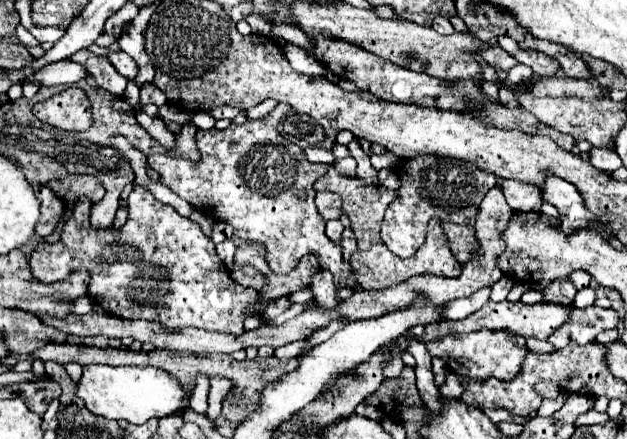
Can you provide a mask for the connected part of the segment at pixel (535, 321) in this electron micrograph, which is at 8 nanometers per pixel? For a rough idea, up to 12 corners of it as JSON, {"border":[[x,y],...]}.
{"border":[[488,302],[464,320],[428,324],[420,342],[472,330],[546,340],[572,306]]}

